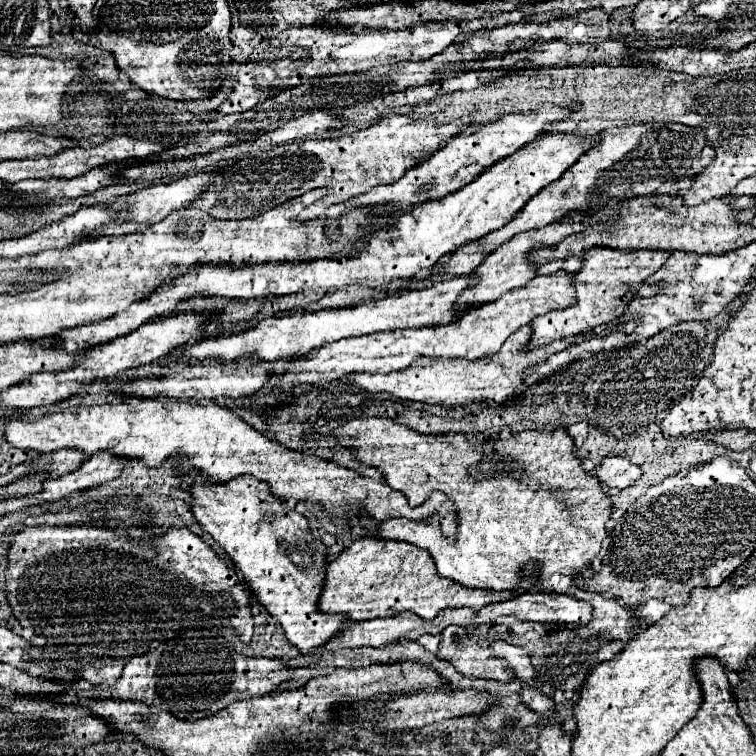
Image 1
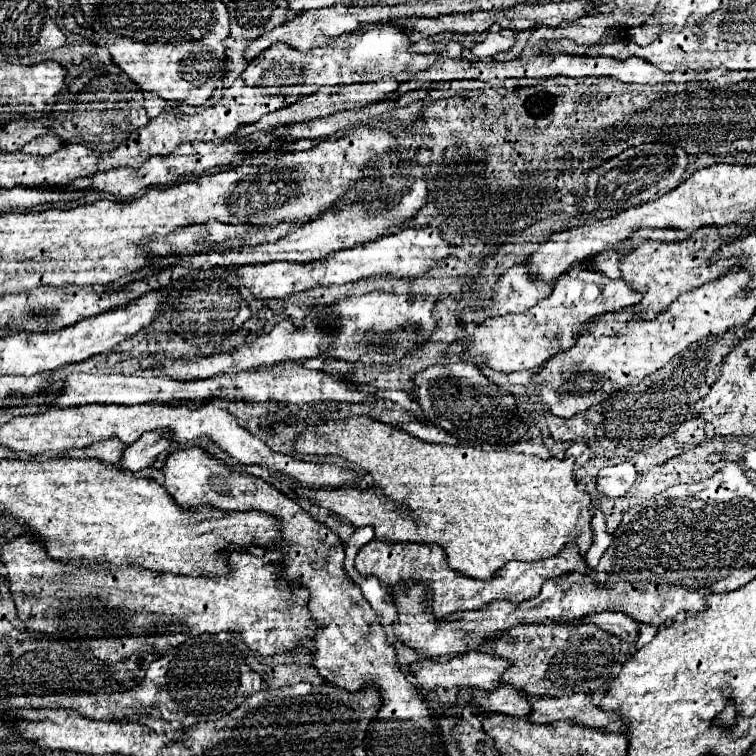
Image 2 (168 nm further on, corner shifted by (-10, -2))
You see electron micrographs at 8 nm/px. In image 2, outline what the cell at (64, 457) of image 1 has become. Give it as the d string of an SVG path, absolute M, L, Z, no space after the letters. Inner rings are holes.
M110 438L108 442L96 442L88 446L88 458L96 458L104 464L116 464L122 452L124 452L124 444L116 442L114 438Z

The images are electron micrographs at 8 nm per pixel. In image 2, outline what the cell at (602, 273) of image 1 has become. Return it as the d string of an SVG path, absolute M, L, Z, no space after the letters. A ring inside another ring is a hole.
M700 228L686 240L678 242L658 242L658 240L644 240L640 248L634 248L626 254L620 256L620 272L622 280L632 288L642 294L642 300L634 304L636 316L634 318L652 318L652 314L658 314L660 310L666 310L672 300L676 300L680 294L694 290L702 286L704 282L716 280L724 276L736 260L724 260L716 264L708 264L708 258L714 254L724 244L724 238L718 230L714 228Z

